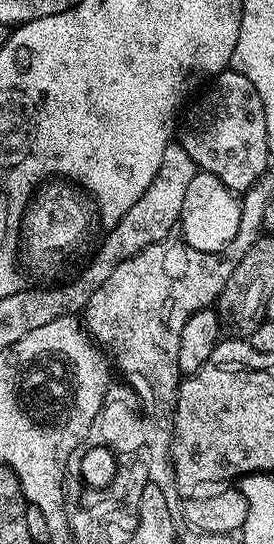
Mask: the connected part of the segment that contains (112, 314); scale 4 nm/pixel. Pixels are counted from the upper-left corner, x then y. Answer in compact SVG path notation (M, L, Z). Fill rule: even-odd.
M180 236L159 240L123 260L95 288L83 311L83 325L89 337L108 355L116 373L118 370L122 374L123 382L138 396L145 420L145 446L150 454L148 481L152 489L161 493L166 515L172 512L173 502L183 502L177 491L171 453L173 410L177 407L177 388L183 377L179 368L179 335L190 316L216 303L223 284L231 280L231 272L239 264L243 253L239 247L234 244L219 254L204 254L192 250Z

